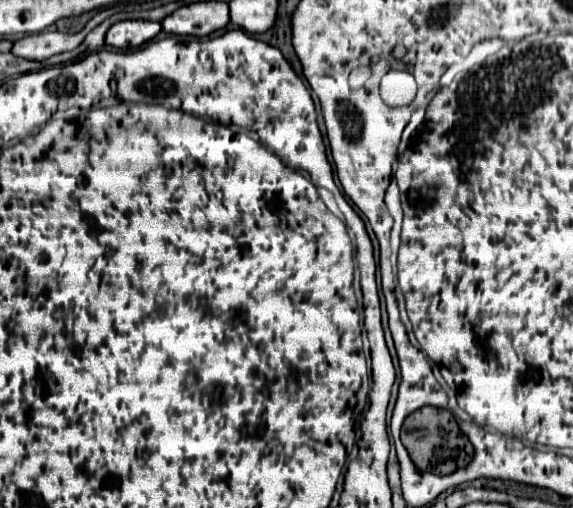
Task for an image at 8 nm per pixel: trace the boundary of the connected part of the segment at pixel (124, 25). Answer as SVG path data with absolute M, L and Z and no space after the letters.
M123 20L109 28L105 44L113 48L139 48L141 44L147 44L161 32L159 22L147 22L147 20Z

